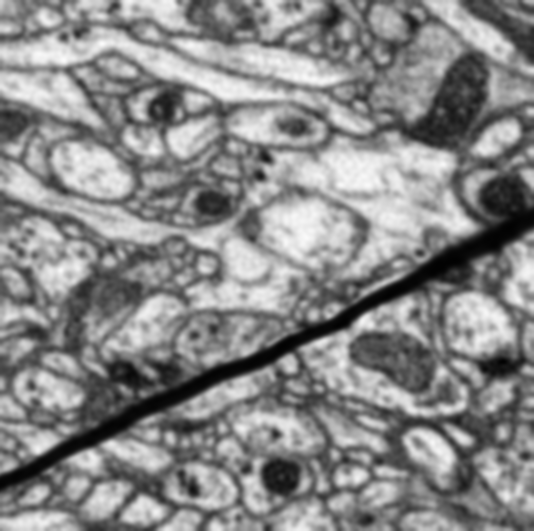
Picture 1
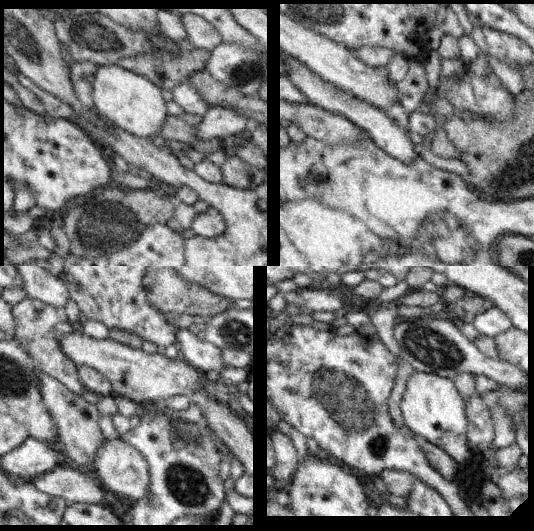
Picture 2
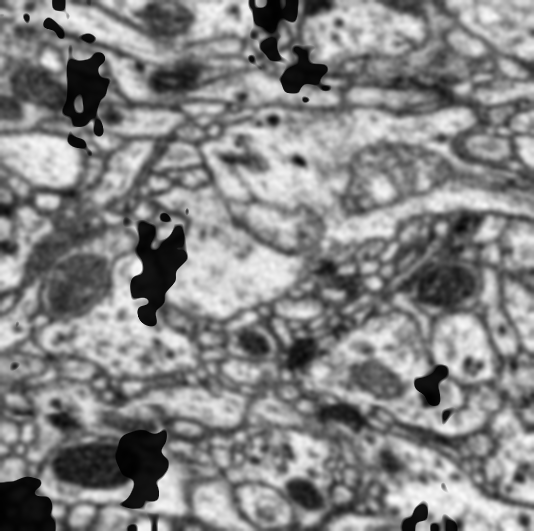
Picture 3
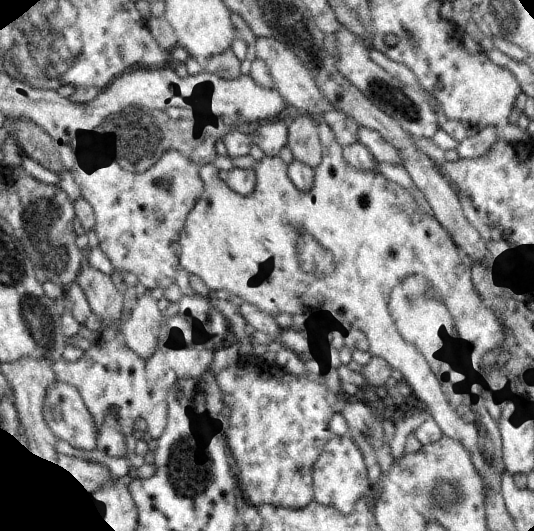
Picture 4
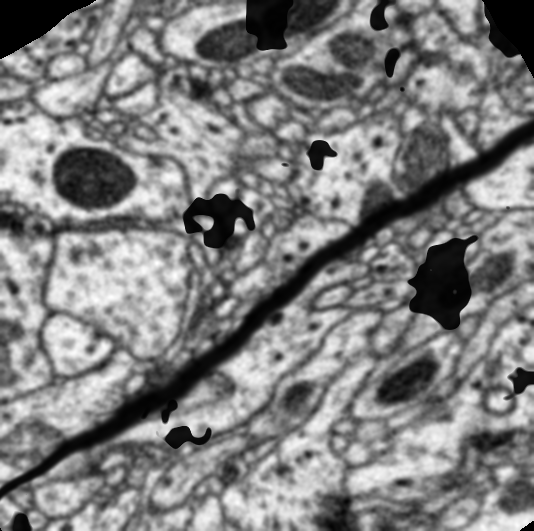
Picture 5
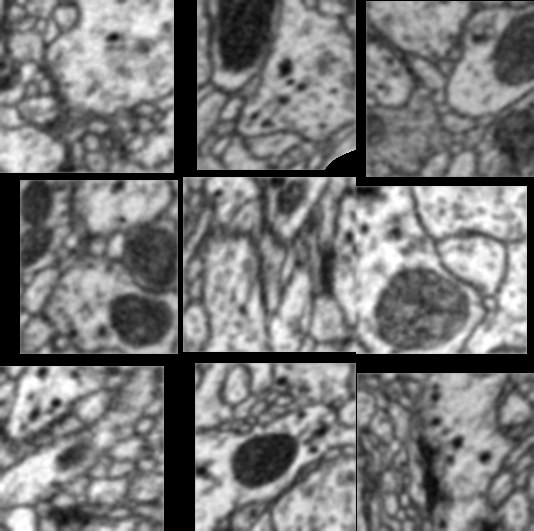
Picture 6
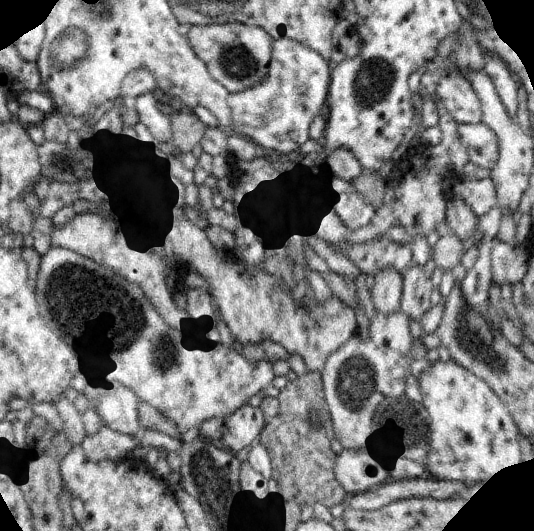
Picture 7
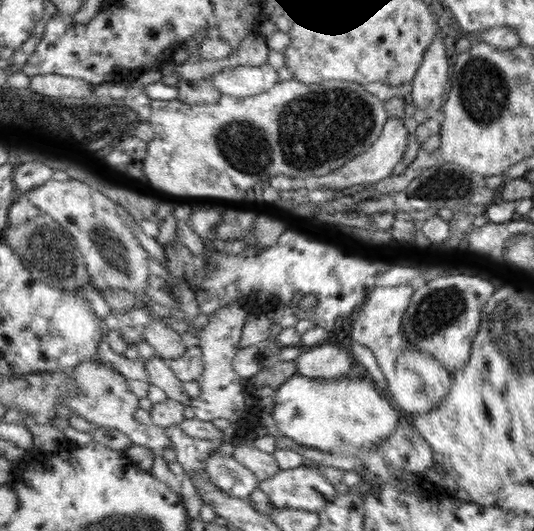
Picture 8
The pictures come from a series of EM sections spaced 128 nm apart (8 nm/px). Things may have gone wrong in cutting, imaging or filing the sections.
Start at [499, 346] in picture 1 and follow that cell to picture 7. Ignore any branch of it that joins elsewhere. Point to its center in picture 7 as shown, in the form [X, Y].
[235, 53]

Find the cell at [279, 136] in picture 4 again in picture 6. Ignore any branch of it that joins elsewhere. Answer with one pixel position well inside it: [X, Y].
[228, 190]

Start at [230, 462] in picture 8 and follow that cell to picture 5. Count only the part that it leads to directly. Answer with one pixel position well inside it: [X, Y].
[142, 42]

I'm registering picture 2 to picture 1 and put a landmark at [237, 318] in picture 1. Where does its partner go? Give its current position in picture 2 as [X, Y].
[203, 277]

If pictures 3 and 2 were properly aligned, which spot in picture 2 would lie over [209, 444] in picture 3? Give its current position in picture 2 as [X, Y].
[110, 402]

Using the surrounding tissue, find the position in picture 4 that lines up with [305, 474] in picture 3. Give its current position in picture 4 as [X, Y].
[116, 417]

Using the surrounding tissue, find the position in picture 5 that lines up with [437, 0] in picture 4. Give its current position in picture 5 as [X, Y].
[528, 432]

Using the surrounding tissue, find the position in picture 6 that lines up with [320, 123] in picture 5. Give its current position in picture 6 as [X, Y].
[39, 281]

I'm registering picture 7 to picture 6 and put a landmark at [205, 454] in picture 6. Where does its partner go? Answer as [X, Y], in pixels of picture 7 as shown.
[418, 36]

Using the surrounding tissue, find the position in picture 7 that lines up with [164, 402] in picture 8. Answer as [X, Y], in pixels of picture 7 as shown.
[445, 261]

